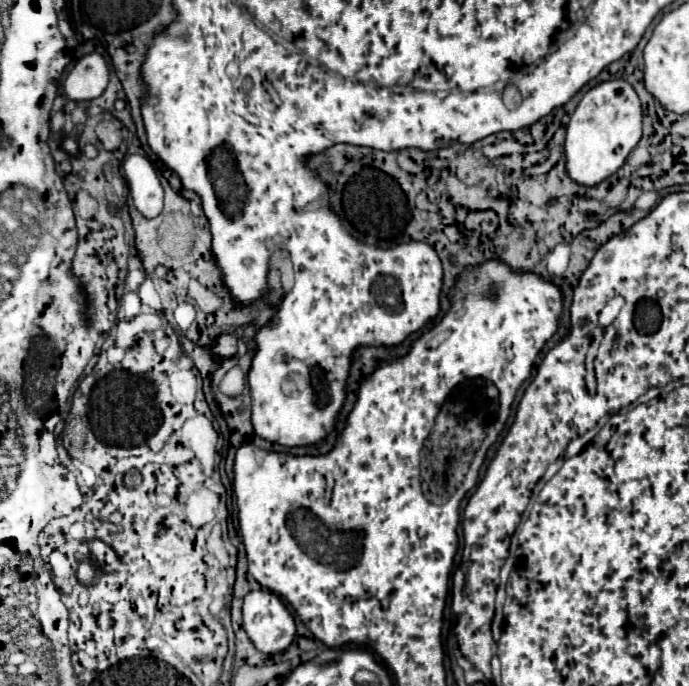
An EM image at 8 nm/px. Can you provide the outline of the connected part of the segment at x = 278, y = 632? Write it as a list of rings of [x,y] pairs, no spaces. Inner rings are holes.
[[[252,590],[244,596],[242,628],[252,644],[266,654],[286,650],[296,634],[292,614],[270,590]]]

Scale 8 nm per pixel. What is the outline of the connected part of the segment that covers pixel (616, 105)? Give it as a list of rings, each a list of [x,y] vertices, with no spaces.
[[[606,80],[590,88],[576,106],[566,132],[566,168],[572,180],[596,186],[614,174],[642,138],[642,106],[626,80]]]

